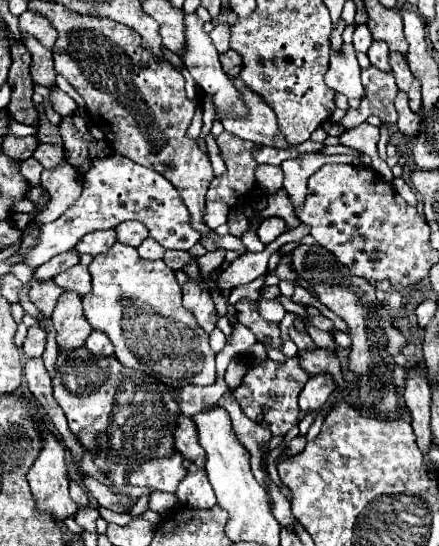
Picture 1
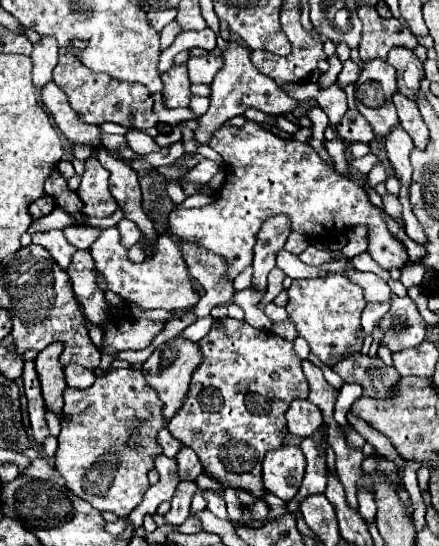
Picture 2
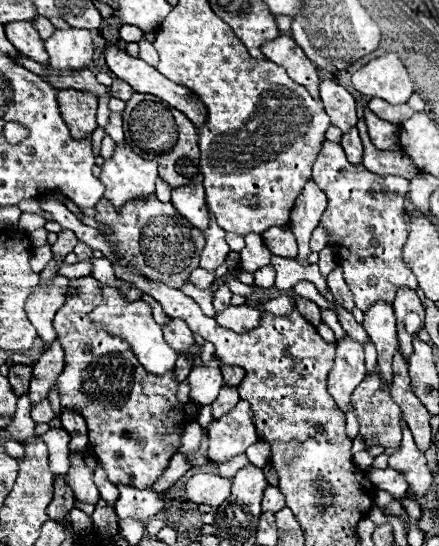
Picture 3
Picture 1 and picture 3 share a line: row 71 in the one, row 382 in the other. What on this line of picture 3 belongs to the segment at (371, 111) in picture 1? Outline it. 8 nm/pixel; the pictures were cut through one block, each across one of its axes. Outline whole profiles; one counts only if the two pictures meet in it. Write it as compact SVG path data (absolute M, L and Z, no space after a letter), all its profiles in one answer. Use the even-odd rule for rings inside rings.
M378 370L372 372L370 378L366 378L352 394L352 400L350 400L354 412L356 412L356 418L358 418L358 424L360 424L360 436L364 440L364 446L370 448L370 446L384 446L384 448L396 448L400 446L400 436L402 436L402 428L400 428L400 408L398 404L392 400L390 396L390 386L386 388L380 388L380 374Z

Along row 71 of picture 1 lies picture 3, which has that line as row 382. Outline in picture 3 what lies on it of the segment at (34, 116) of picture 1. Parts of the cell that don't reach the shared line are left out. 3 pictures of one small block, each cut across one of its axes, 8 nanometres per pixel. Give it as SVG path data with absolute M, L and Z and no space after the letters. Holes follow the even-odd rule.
M14 364L10 368L10 384L12 384L12 390L22 396L28 392L28 386L30 386L30 380L32 380L32 366L26 366L26 364Z

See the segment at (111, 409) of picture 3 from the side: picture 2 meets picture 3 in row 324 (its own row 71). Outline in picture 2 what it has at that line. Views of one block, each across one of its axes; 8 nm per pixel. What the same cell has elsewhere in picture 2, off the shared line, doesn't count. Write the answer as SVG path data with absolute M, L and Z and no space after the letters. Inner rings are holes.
M76 40L72 44L72 50L74 52L60 48L60 62L54 68L54 82L66 92L70 106L84 122L94 124L94 126L100 126L104 122L114 122L124 128L138 128L138 130L148 130L158 124L158 118L152 110L154 108L154 94L146 86L116 80L108 74L100 74L100 72L86 68L80 62L80 58L76 56L76 52L84 50L84 42L80 42L80 40Z

